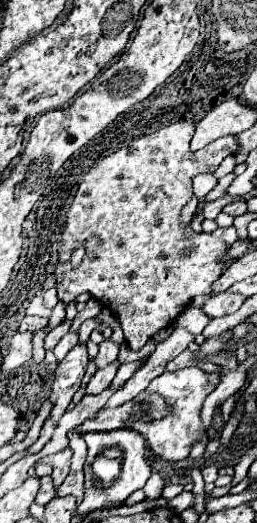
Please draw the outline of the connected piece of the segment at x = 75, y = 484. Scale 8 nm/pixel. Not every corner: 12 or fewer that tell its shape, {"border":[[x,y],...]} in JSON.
{"border":[[71,472],[57,492],[73,492],[77,500],[85,494],[83,472]]}

